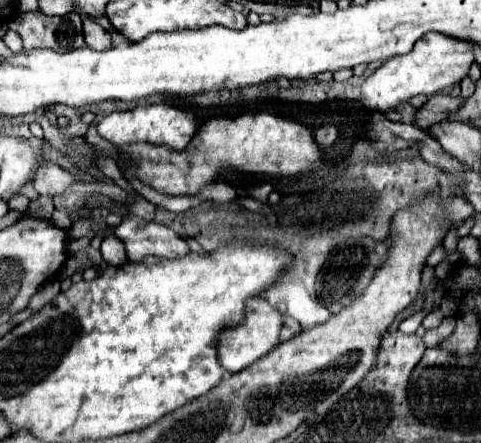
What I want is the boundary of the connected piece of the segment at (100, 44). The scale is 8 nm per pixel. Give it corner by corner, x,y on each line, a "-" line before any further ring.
87,18
83,22
83,34
85,34
85,42
87,42
89,48
93,48
93,50
107,50
107,48
111,48
111,32
101,28
91,18

